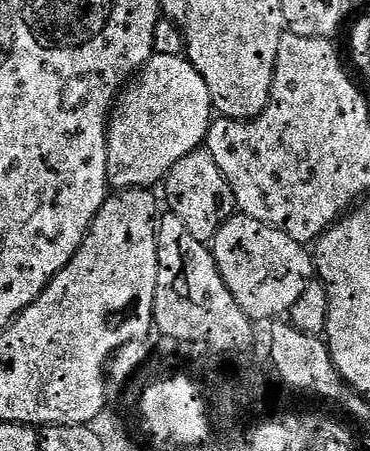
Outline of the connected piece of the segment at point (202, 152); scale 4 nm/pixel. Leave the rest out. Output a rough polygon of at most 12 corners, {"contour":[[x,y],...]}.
{"contour":[[204,147],[170,168],[169,212],[210,243],[234,192]]}

